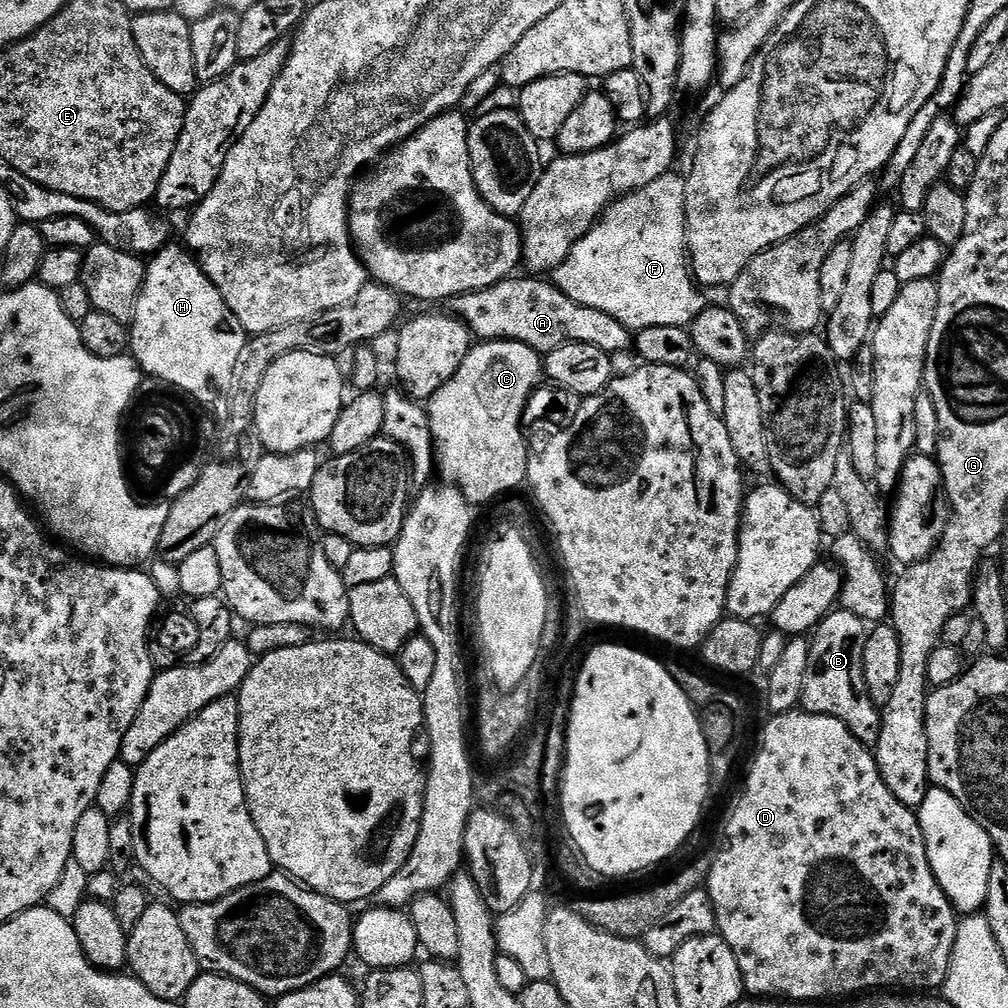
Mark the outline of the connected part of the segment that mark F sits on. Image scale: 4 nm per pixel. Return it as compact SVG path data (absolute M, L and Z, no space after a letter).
M683 175L660 176L650 186L619 197L609 204L595 226L570 250L566 262L554 273L556 287L593 310L602 310L622 322L633 333L650 326L688 328L706 307L705 293L698 287L688 259L688 227L686 226L686 179Z

